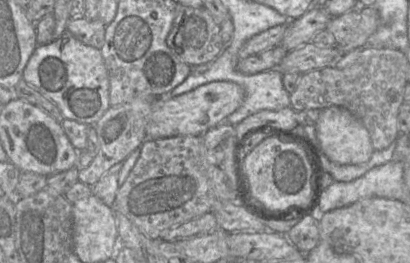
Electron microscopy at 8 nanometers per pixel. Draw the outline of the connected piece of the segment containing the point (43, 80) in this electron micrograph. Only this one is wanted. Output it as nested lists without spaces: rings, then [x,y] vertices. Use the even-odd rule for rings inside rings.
[[[67,30],[57,40],[37,46],[23,80],[55,103],[66,119],[82,124],[95,125],[111,107],[109,74],[101,50],[84,44]]]

